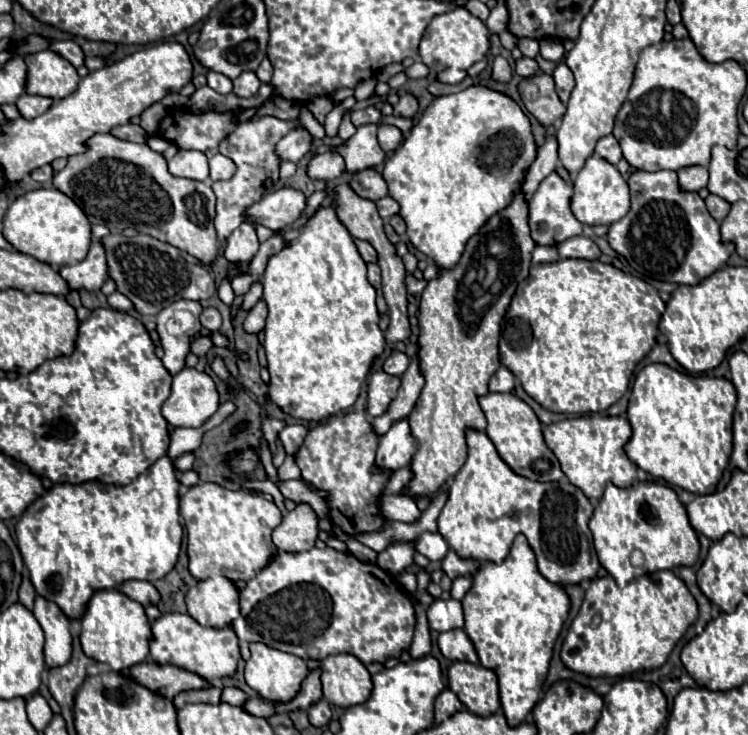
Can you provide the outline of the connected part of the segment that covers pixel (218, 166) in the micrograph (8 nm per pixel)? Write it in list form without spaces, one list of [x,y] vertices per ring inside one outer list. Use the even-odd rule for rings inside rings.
[[[216,153],[210,159],[210,181],[218,181],[218,179],[230,179],[236,171],[236,165],[230,157]]]

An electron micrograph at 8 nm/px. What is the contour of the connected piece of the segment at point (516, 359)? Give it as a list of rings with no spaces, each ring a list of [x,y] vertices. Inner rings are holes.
[[[560,259],[556,263],[532,265],[528,279],[518,285],[504,317],[500,361],[544,409],[576,415],[598,413],[626,393],[634,367],[656,343],[662,313],[664,303],[652,285],[602,261]]]

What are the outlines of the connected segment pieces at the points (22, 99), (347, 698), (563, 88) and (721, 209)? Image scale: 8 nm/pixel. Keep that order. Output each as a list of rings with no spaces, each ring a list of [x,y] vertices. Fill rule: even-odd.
[[[22,93],[16,103],[18,107],[18,113],[20,117],[24,119],[36,119],[38,115],[42,115],[50,105],[52,105],[52,99],[44,99],[44,97],[36,97],[36,95],[28,95],[28,93]]]
[[[330,655],[322,661],[322,687],[328,703],[352,707],[370,697],[372,679],[354,655]]]
[[[560,63],[560,65],[556,67],[556,71],[554,71],[552,77],[554,77],[554,81],[556,81],[556,93],[558,93],[560,101],[566,103],[568,97],[570,97],[570,93],[572,93],[572,89],[574,89],[574,85],[576,85],[572,71],[568,71],[568,65],[566,65],[566,63]]]
[[[708,195],[708,197],[706,197],[706,207],[708,207],[708,213],[710,213],[718,223],[722,223],[724,217],[728,215],[728,211],[730,211],[730,203],[724,203],[724,199],[720,199],[718,195]]]

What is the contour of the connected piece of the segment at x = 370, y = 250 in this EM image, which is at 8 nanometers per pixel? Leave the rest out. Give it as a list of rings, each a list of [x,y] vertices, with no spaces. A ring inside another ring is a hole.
[[[354,239],[354,243],[356,243],[356,247],[358,247],[360,257],[362,257],[366,263],[376,263],[376,251],[374,251],[374,247],[372,247],[370,243],[364,243],[364,241],[360,241],[360,239]]]

